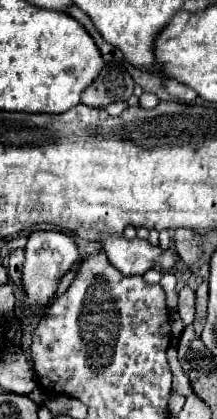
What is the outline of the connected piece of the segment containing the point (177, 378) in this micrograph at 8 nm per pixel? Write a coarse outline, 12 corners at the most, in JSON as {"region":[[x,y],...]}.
{"region":[[169,349],[173,371],[173,391],[179,395],[193,393],[187,375],[177,361],[177,351]]}

